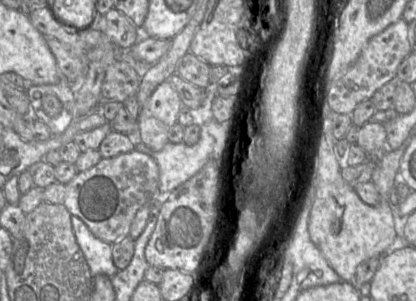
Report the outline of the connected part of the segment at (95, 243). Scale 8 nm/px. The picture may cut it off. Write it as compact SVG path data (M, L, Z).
M72 216L71 223L76 241L84 254L92 276L116 275L119 270L112 259L112 244L95 237L79 217Z

